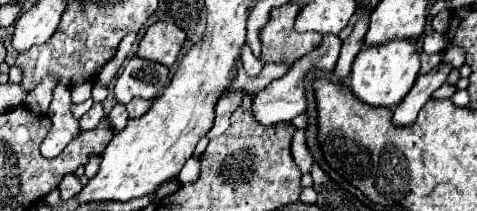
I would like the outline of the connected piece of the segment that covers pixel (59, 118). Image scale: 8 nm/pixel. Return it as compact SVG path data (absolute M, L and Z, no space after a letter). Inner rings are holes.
M59 84L53 90L53 100L47 114L51 116L53 128L41 144L41 154L53 158L79 134L79 124L71 114L71 94L67 86Z

